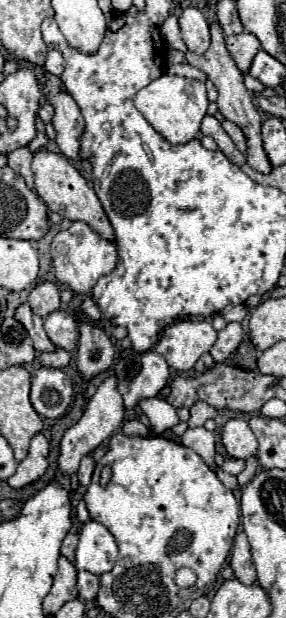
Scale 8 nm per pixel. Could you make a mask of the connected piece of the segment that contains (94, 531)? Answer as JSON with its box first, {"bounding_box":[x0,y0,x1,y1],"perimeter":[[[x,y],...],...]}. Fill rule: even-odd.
{"bounding_box":[76,522,118,574],"perimeter":[[[86,522],[80,530],[80,542],[76,548],[76,568],[104,574],[112,570],[116,558],[118,546],[110,530],[100,522]]]}

